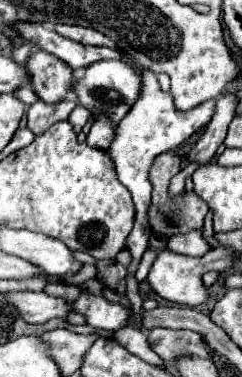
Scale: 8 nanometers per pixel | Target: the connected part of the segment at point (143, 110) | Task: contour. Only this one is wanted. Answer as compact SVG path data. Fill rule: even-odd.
M142 71L142 95L138 103L134 103L130 113L118 123L114 139L108 147L116 171L120 171L120 183L128 187L136 205L136 223L132 233L128 235L128 249L132 251L132 262L127 266L128 275L136 272L140 257L148 249L148 237L152 233L148 225L148 207L152 199L152 185L148 173L155 157L165 151L176 149L196 131L204 129L210 123L214 111L216 111L216 99L210 99L190 111L178 111L172 101L172 95L160 89L156 75L152 71Z

